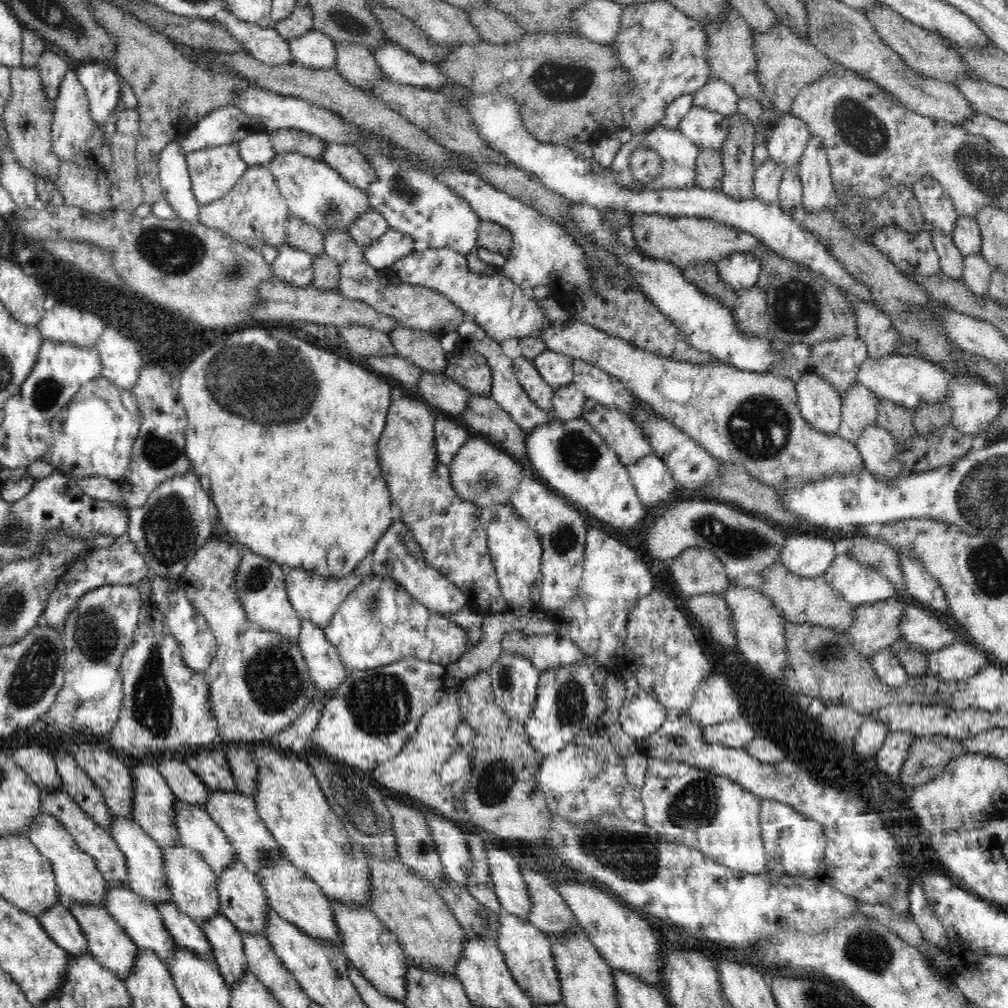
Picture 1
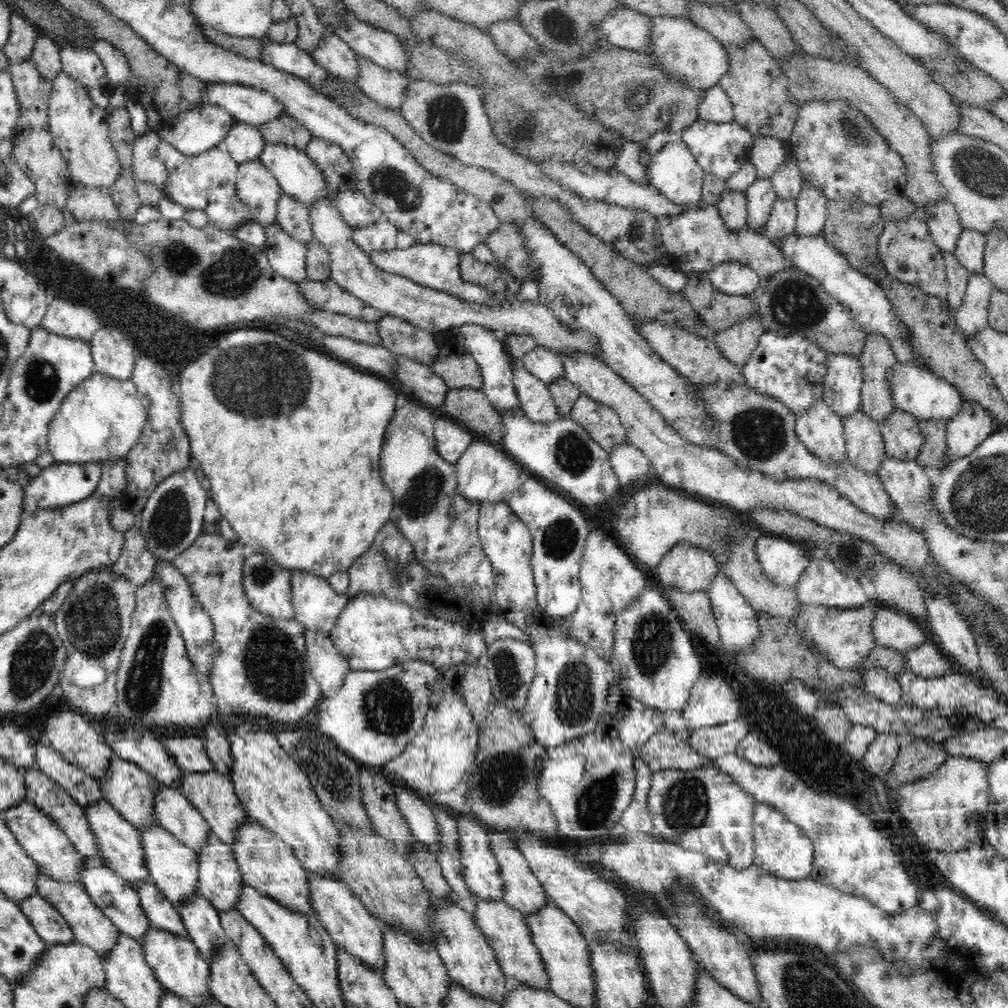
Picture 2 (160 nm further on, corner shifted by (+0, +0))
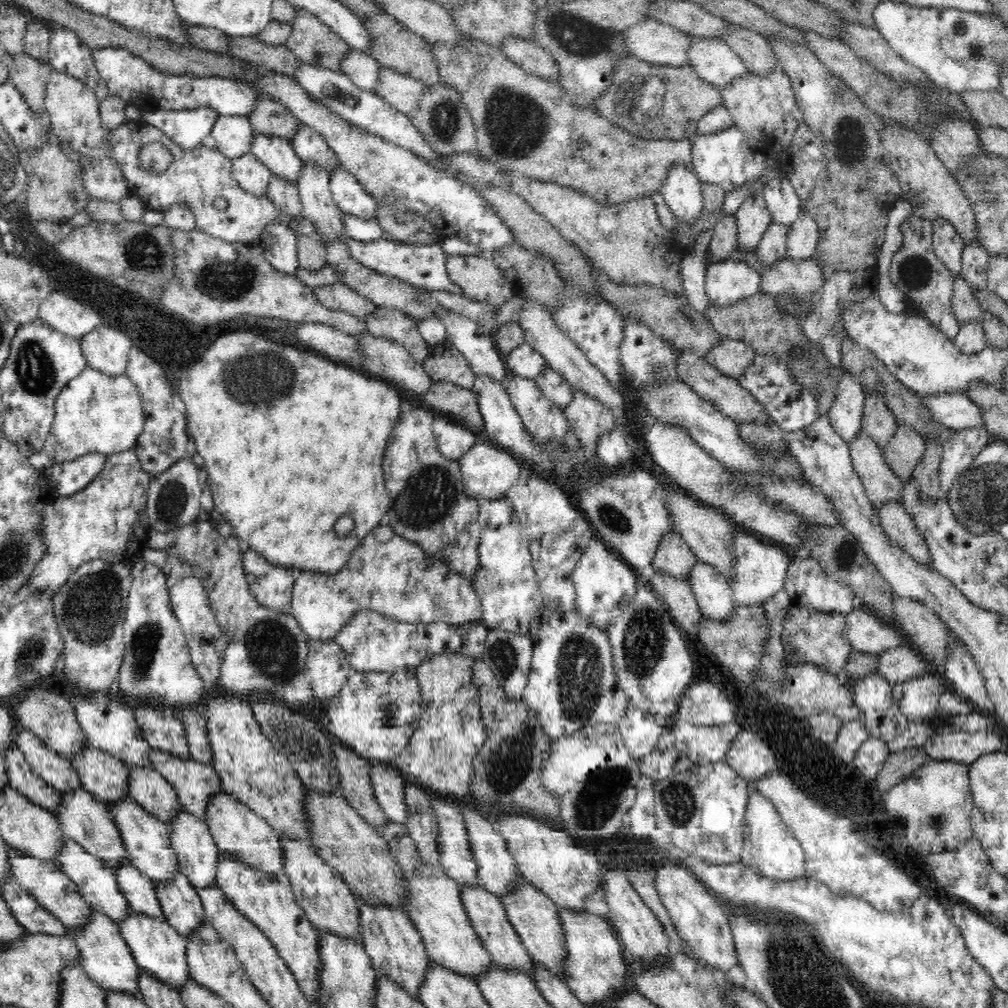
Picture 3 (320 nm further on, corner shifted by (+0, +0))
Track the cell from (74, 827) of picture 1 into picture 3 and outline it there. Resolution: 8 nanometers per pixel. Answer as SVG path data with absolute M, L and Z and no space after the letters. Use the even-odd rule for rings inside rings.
M11 742L1 755L8 766L9 786L24 794L31 802L56 814L62 800L61 792L36 776L17 742Z

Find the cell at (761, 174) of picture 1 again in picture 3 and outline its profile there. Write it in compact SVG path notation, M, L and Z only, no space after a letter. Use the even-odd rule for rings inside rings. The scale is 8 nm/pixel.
M762 194L748 196L735 214L737 222L737 250L755 252L768 225L773 222Z

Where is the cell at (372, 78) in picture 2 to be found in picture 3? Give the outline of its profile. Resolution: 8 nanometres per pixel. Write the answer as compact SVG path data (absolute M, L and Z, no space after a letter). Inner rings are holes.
M381 66L379 86L374 94L394 105L402 114L412 117L427 88L426 84L410 75Z

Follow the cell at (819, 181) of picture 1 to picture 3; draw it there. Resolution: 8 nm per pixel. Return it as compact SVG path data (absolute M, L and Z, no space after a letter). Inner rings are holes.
M801 210L796 222L789 227L787 257L790 260L804 260L815 256L819 242L819 228L815 220L813 214Z

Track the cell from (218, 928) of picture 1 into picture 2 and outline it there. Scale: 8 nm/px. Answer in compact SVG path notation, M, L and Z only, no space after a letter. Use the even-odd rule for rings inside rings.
M200 894L176 908L186 927L187 936L198 947L204 960L213 961L213 954L219 946L230 941L222 928L218 910Z

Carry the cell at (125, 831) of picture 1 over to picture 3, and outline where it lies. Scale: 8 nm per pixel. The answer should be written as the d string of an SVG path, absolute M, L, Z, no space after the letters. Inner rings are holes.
M82 788L72 792L61 792L61 794L62 800L55 815L64 838L74 840L86 852L97 856L110 868L115 869L123 860L131 861L127 850L124 849L124 841L122 841L120 830L116 827L116 820L108 811L107 804L96 800L92 794L85 792Z

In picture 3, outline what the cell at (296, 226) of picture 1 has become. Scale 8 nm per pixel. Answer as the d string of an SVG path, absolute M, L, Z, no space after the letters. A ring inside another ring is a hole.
M272 175L266 194L276 207L280 207L280 213L284 219L299 217L303 212L303 204L299 197L299 190L292 181Z

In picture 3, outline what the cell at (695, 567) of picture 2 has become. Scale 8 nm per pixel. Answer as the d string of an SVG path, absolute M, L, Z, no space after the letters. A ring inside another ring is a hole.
M674 531L664 534L656 549L651 568L664 571L672 577L684 577L688 580L689 572L700 560L690 550L680 533Z

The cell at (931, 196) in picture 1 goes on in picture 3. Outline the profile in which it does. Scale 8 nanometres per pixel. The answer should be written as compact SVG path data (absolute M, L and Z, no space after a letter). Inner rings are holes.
M933 220L933 249L940 262L954 275L962 272L962 250L965 242L947 220Z

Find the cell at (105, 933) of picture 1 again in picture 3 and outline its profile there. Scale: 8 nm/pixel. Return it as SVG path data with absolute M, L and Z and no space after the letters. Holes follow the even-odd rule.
M10 847L7 850L8 862L11 866L11 874L32 897L56 918L59 918L67 930L78 928L88 924L90 918L95 914L93 909L86 903L84 897L78 892L77 884L64 874L59 868L56 861L52 859L37 859L26 856L24 853Z

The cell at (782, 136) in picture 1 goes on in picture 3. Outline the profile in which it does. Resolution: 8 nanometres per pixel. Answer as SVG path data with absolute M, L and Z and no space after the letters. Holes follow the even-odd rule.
M786 176L779 182L767 183L762 195L765 198L773 222L788 227L796 222L803 202L795 193L794 187L789 183Z

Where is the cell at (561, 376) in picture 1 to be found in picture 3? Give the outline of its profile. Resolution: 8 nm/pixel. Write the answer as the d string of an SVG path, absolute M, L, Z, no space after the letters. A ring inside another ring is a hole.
M527 343L512 350L504 360L508 372L528 379L535 379L548 366L544 357Z

